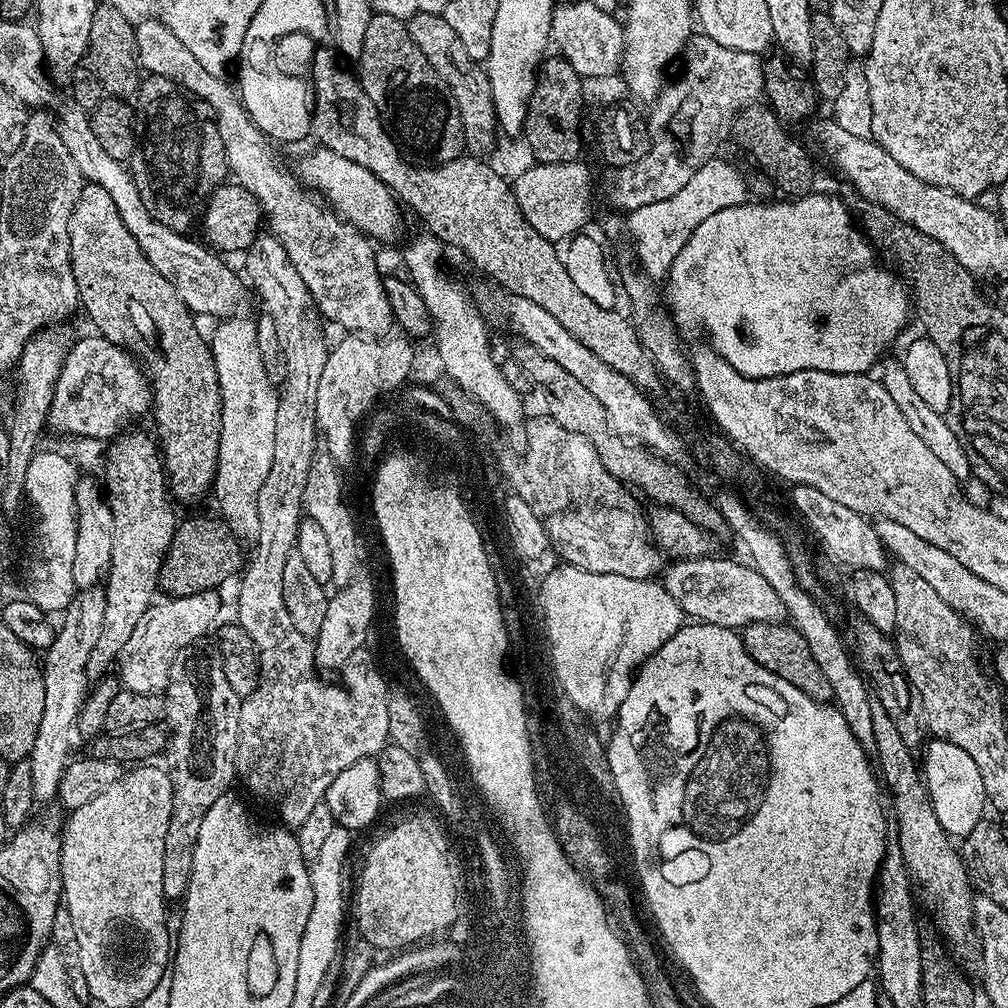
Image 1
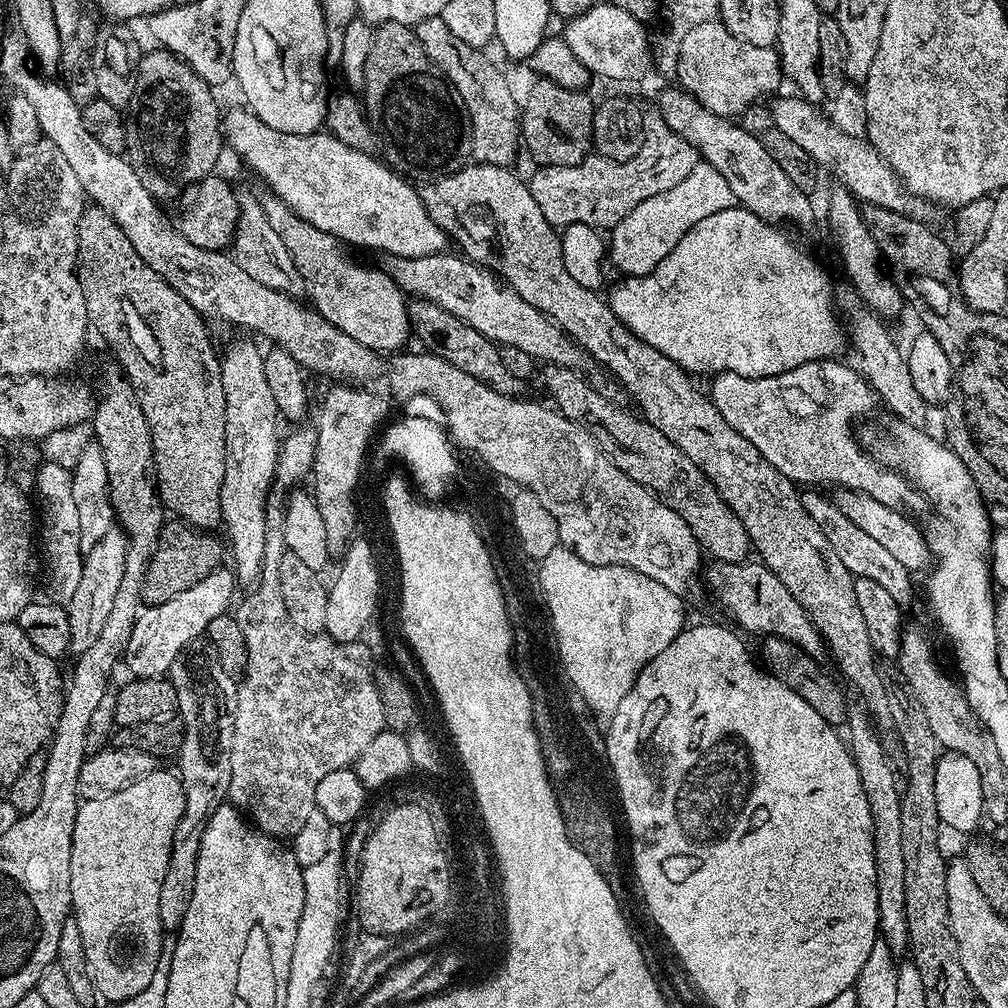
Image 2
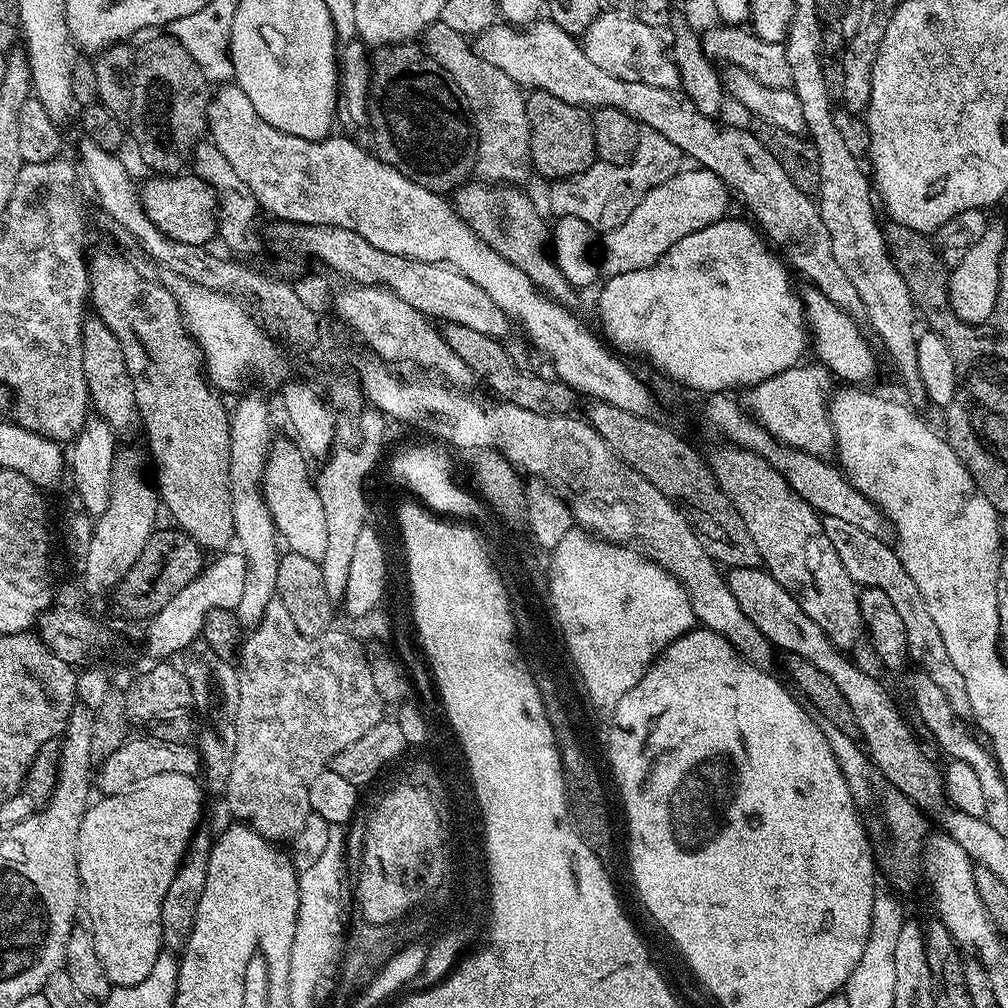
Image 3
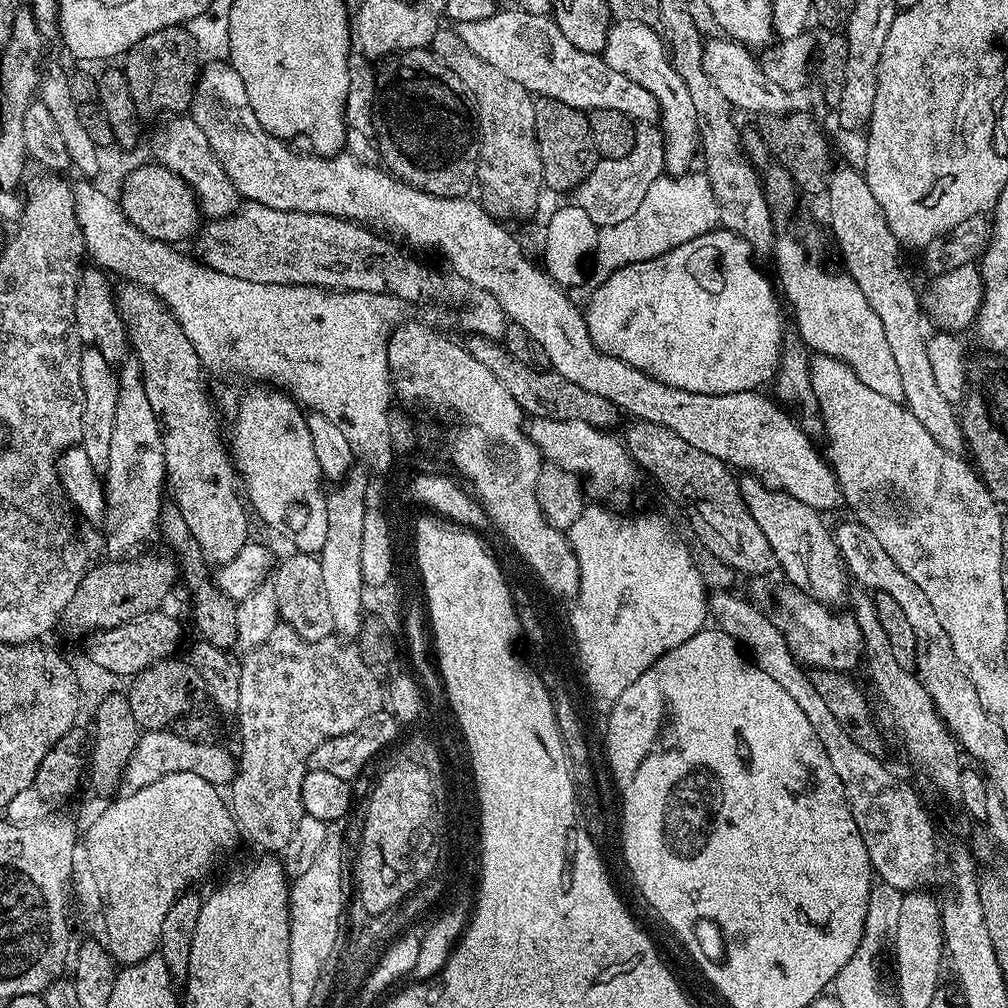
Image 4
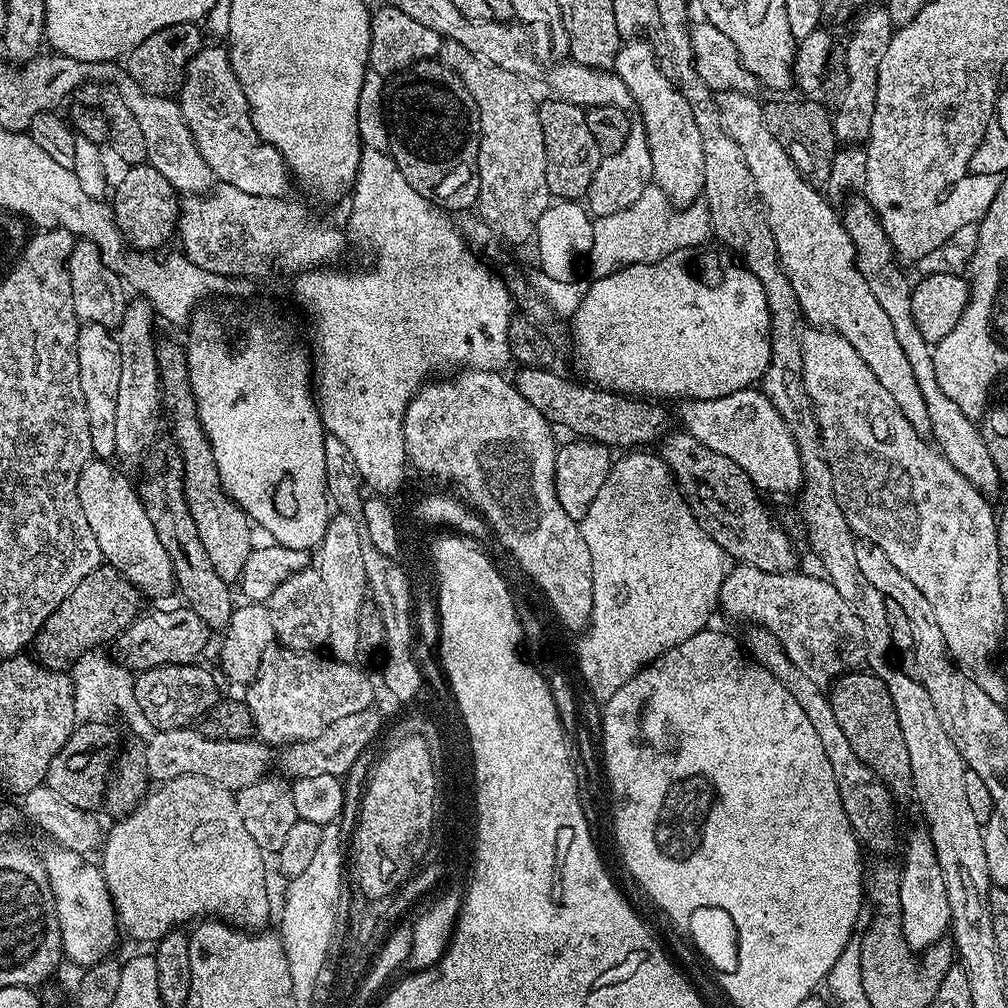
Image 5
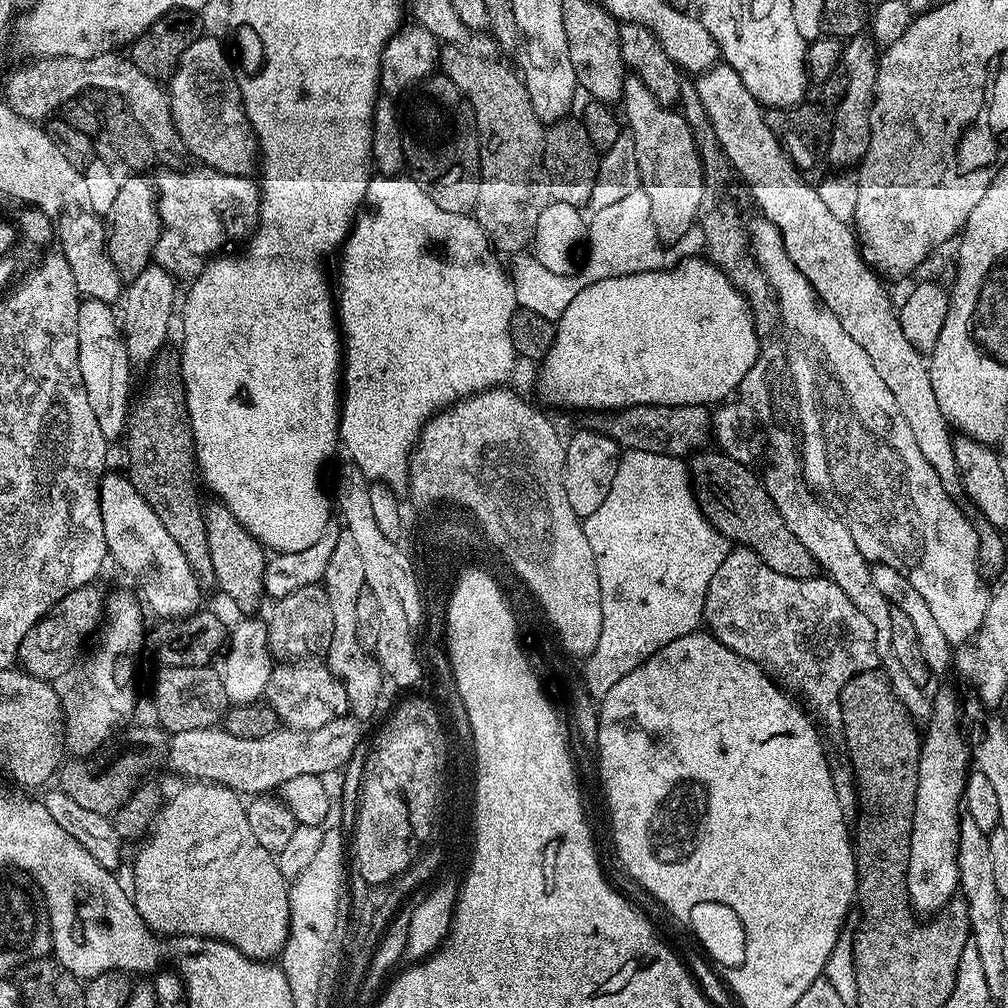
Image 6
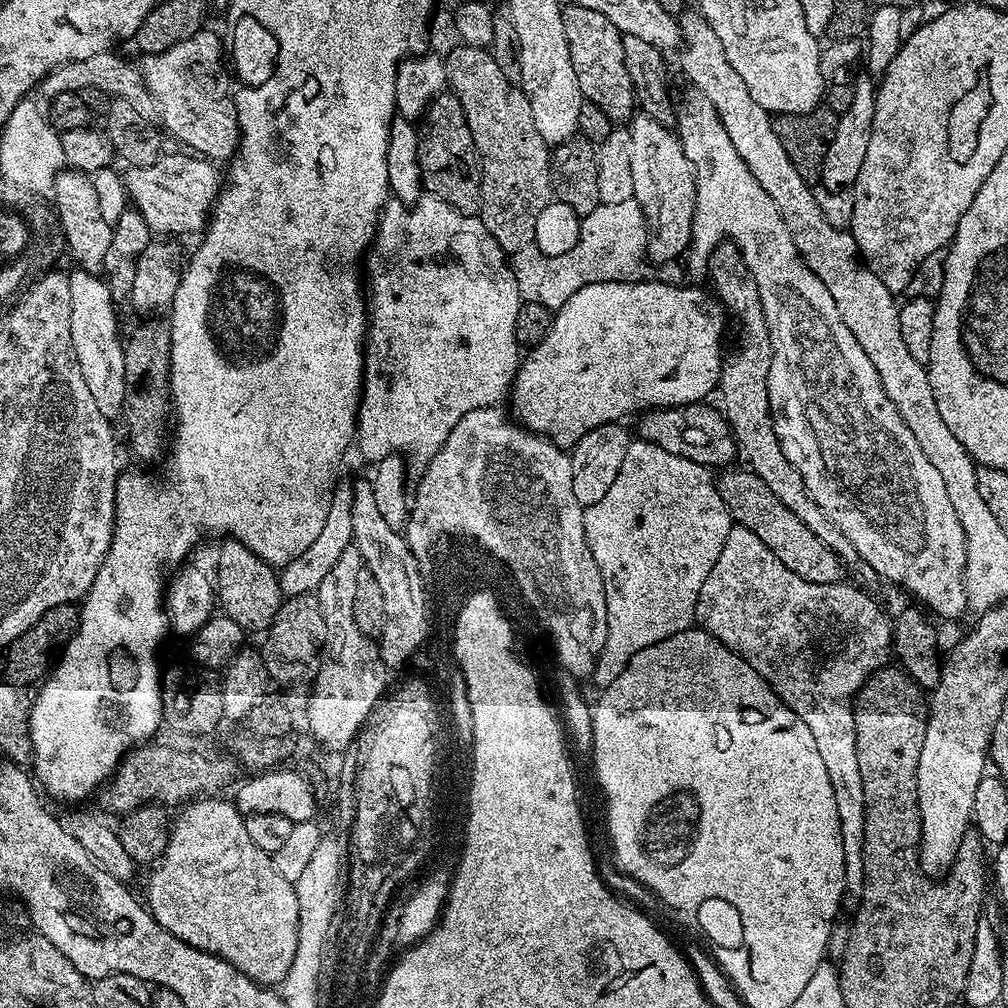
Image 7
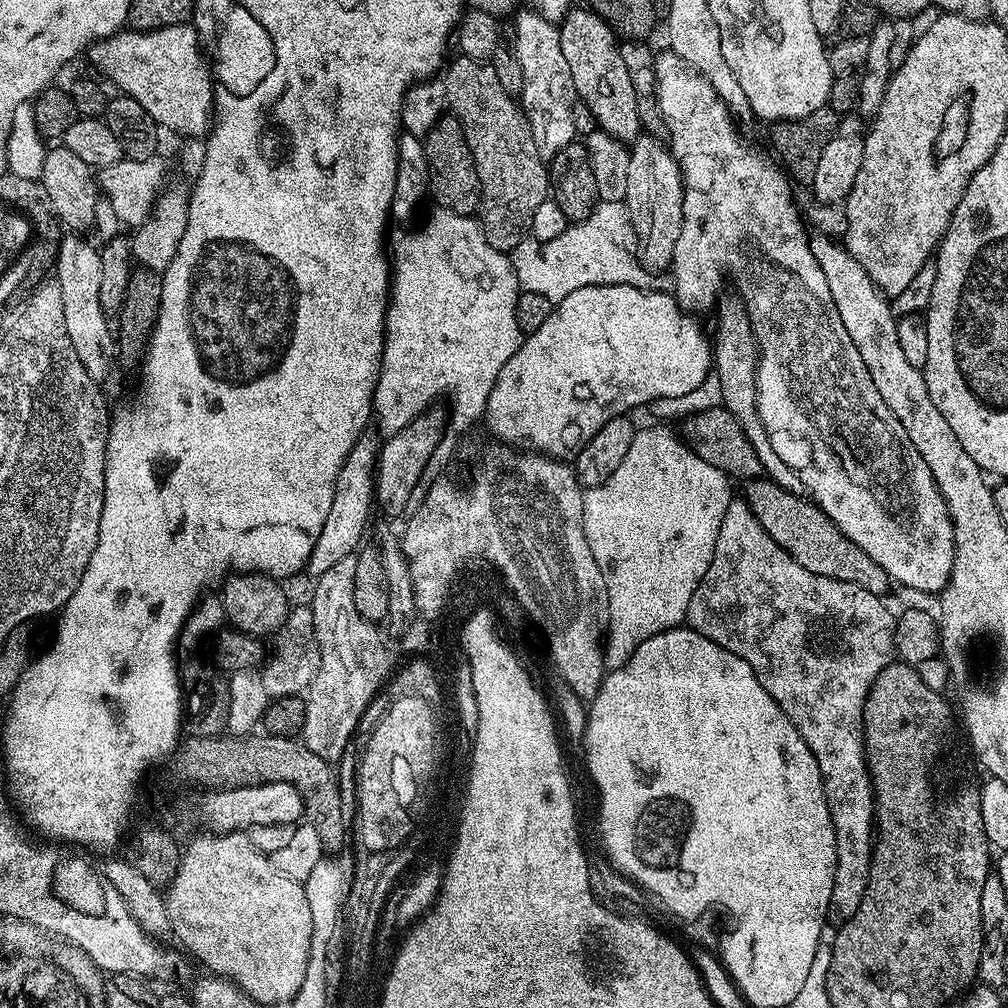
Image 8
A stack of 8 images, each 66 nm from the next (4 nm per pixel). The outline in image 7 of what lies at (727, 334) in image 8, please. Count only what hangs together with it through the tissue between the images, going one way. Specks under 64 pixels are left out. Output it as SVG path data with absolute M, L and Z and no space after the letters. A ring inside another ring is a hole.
M731 242L718 245L708 260L706 276L707 279L712 279L711 287L714 289L714 295L720 301L725 313L731 319L733 316L737 326L740 327L740 341L736 344L736 353L729 360L727 357L726 363L721 367L718 385L718 396L724 399L722 411L724 417L728 419L728 425L732 428L739 455L742 460L744 456L745 462L748 463L745 465L750 471L758 474L758 478L762 478L762 482L770 486L770 490L776 495L778 502L786 506L786 510L798 514L800 521L810 526L810 530L814 530L814 534L822 538L822 542L826 542L826 546L830 546L830 550L834 550L841 560L855 561L856 551L854 546L850 546L846 534L836 529L827 514L814 502L814 498L810 498L802 474L798 474L798 470L782 452L782 442L776 433L768 397L772 343L766 326L766 314L762 314L758 286L738 246Z

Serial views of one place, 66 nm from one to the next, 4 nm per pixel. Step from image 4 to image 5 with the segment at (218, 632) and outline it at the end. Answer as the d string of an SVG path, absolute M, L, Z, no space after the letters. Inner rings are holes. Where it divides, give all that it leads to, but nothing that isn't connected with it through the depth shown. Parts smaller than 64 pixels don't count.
M172 454L169 460L146 469L144 477L138 480L138 491L146 515L170 556L175 587L184 595L183 603L194 610L210 630L227 628L234 607L232 592L228 589L231 587L229 581L218 578L218 570L214 570L206 549L202 547L202 538L198 538L198 526L194 526L194 518L190 518L190 506L186 506L184 493L184 467L179 455Z

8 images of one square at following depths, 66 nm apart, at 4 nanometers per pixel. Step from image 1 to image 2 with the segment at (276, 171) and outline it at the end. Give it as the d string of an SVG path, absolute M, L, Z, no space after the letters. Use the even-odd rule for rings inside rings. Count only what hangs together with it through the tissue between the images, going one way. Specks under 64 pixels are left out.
M264 194L259 197L274 231L282 238L283 245L290 252L298 274L307 284L307 295L312 296L311 307L319 312L326 322L338 330L350 334L358 342L377 354L396 354L407 340L410 340L408 305L405 293L392 281L387 271L367 268L356 264L349 249L336 236L318 230L310 222L298 218L277 196Z

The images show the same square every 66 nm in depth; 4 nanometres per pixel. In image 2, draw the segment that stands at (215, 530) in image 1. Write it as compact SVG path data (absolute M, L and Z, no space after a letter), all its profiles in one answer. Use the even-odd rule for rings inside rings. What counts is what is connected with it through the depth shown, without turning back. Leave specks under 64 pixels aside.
M180 520L167 521L159 534L159 542L156 543L156 550L147 566L147 574L144 579L144 585L141 588L143 601L150 606L168 602L176 594L190 589L195 583L208 577L214 569L221 567L224 544L221 539L219 541L215 536L215 533L193 528L191 525L187 525Z

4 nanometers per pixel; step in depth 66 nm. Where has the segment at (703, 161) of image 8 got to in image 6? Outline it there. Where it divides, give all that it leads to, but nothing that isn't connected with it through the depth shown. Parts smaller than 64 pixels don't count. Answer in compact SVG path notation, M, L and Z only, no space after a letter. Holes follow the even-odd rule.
M758 218L753 224L751 221L750 239L752 252L776 296L782 328L788 335L786 373L792 379L792 392L800 407L798 432L802 437L805 480L842 518L860 553L870 562L885 564L902 573L910 586L922 594L942 634L946 634L953 646L968 643L982 626L990 599L990 588L980 577L982 561L977 525L972 525L971 518L956 505L938 474L934 474L934 466L926 462L910 426L906 426L906 418L902 418L902 410L898 410L898 402L894 402L894 394L890 394L886 382L874 370L874 362L870 362L866 350L842 330L842 322L821 305L808 279L790 262L780 231L768 219Z

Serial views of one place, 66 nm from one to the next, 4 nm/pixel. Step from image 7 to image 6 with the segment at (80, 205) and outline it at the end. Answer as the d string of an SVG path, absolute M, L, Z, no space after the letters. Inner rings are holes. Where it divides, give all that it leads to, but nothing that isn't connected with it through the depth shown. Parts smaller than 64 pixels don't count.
M88 210L83 211L72 213L69 211L59 217L58 248L64 253L66 262L70 262L70 271L74 274L74 286L78 286L81 297L100 300L103 304L111 305L112 300L121 299L122 281L118 272L114 270L114 262L110 262L108 257L106 226L100 216Z

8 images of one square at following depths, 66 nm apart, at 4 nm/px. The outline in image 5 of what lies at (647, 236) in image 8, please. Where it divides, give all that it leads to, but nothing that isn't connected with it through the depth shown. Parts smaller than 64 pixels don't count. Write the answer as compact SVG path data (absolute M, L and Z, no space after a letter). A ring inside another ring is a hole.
M632 38L621 43L614 71L626 82L632 95L633 105L638 109L638 118L645 124L646 138L649 140L650 162L653 164L652 180L666 194L666 198L676 206L687 206L697 199L704 190L704 171L706 166L702 159L702 138L698 135L698 125L694 122L694 113L690 110L690 102L682 98L671 75L660 69L656 61L656 52L642 38Z

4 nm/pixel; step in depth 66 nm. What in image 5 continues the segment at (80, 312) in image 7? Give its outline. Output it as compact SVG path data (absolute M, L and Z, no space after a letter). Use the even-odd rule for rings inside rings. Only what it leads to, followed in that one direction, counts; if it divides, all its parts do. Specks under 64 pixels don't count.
M84 324L78 334L78 378L82 398L86 398L86 422L90 422L92 451L103 461L111 461L116 456L114 422L120 375L121 363L115 335L101 324Z

